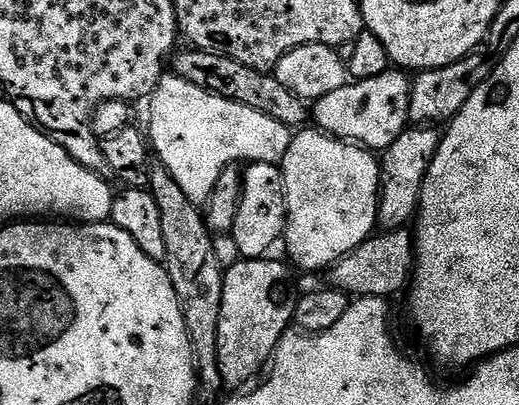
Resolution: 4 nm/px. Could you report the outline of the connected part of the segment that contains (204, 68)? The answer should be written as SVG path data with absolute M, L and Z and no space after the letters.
M193 47L185 48L179 48L173 54L173 76L188 79L188 83L196 83L196 87L200 87L209 93L215 93L221 97L230 97L233 101L244 103L285 125L302 127L307 124L308 102L302 97L292 95L292 91L288 91L288 87L284 87L284 83L280 83L280 79L276 79L273 72L253 69L236 59L225 57L219 53L209 53Z

